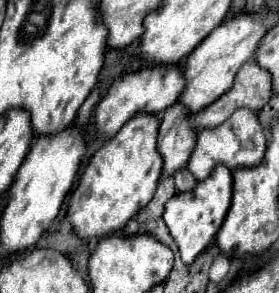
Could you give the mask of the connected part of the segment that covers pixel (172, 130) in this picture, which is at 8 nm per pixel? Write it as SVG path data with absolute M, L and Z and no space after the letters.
M179 103L171 105L159 127L159 153L163 155L165 175L173 175L177 169L183 169L191 157L191 151L197 141L197 131L191 125L191 117L183 113Z

